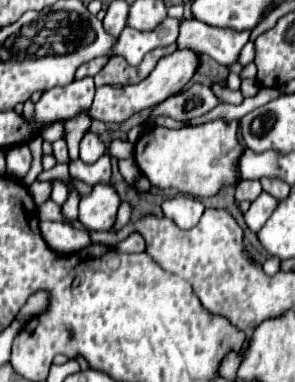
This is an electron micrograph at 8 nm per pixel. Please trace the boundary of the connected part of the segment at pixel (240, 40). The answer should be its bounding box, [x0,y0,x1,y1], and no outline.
[176,19,250,65]

